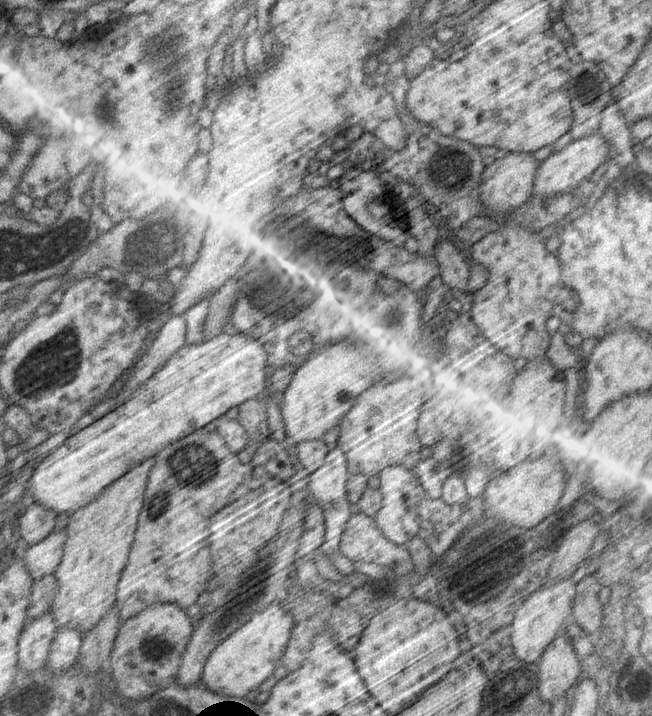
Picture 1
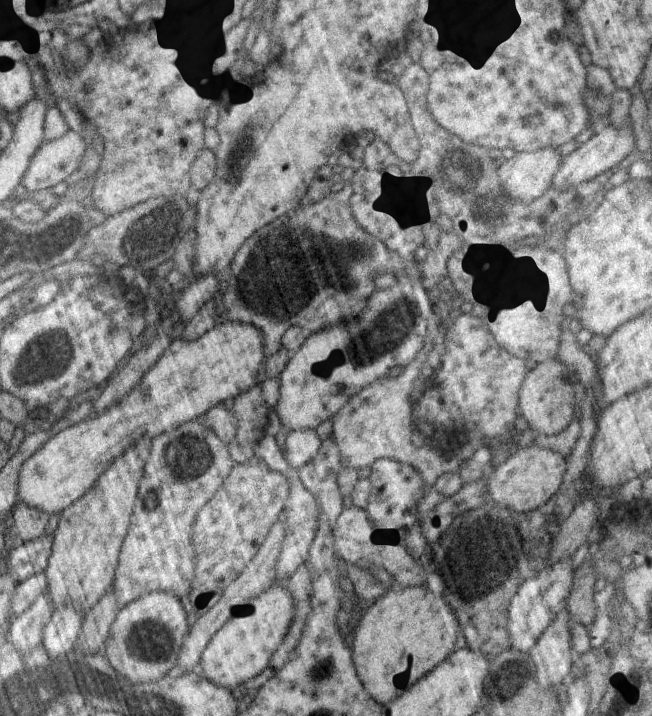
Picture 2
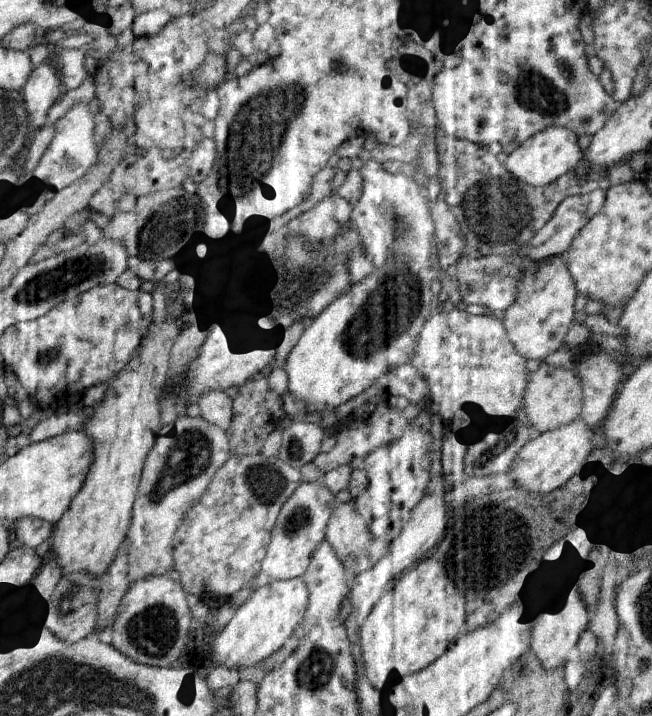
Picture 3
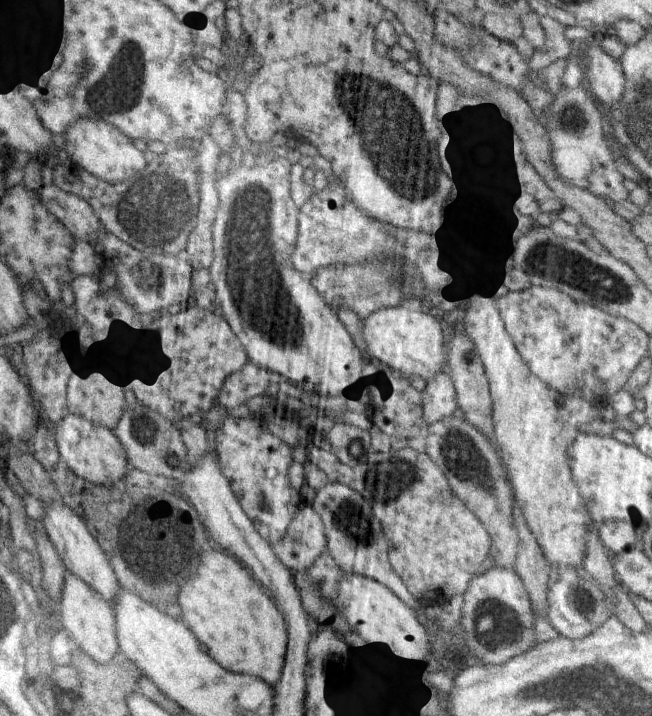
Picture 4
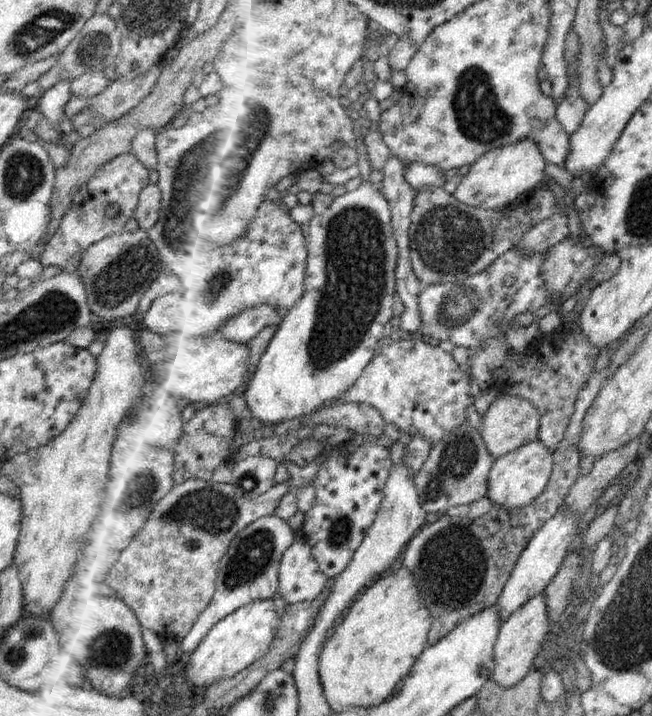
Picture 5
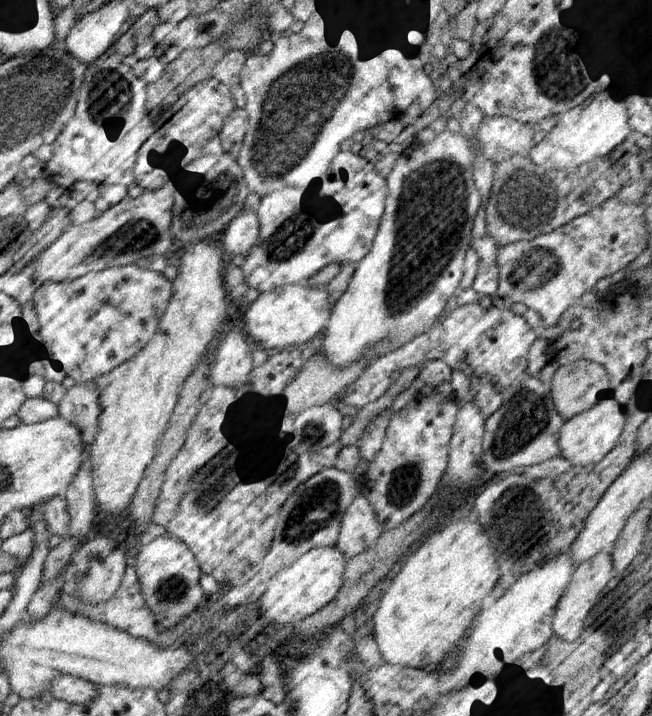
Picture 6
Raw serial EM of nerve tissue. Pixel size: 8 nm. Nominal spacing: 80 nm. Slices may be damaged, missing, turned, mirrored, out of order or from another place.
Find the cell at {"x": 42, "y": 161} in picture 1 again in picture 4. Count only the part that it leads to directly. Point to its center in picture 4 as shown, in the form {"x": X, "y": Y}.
{"x": 579, "y": 153}

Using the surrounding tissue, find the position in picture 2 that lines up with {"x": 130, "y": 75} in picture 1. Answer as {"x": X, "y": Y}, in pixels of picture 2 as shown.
{"x": 137, "y": 79}

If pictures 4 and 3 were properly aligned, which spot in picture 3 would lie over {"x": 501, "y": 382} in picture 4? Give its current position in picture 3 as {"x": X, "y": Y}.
{"x": 150, "y": 382}

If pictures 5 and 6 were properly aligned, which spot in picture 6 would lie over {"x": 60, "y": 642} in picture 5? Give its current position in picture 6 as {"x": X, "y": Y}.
{"x": 123, "y": 564}

